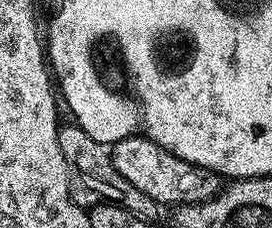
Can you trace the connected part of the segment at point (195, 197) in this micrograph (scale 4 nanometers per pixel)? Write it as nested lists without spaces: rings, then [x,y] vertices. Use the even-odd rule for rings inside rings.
[[[142,133],[122,138],[110,147],[113,168],[133,188],[145,192],[145,196],[153,196],[153,200],[167,208],[197,204],[215,197],[221,189],[220,175],[214,174],[209,168],[201,168],[197,164],[189,164],[189,160],[181,160],[181,156],[173,156],[165,148],[161,148],[152,138]]]

